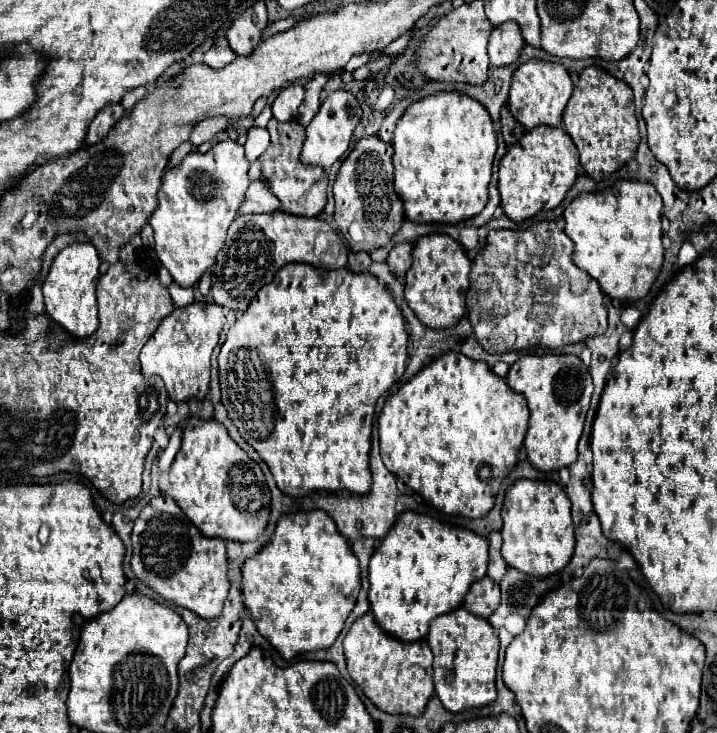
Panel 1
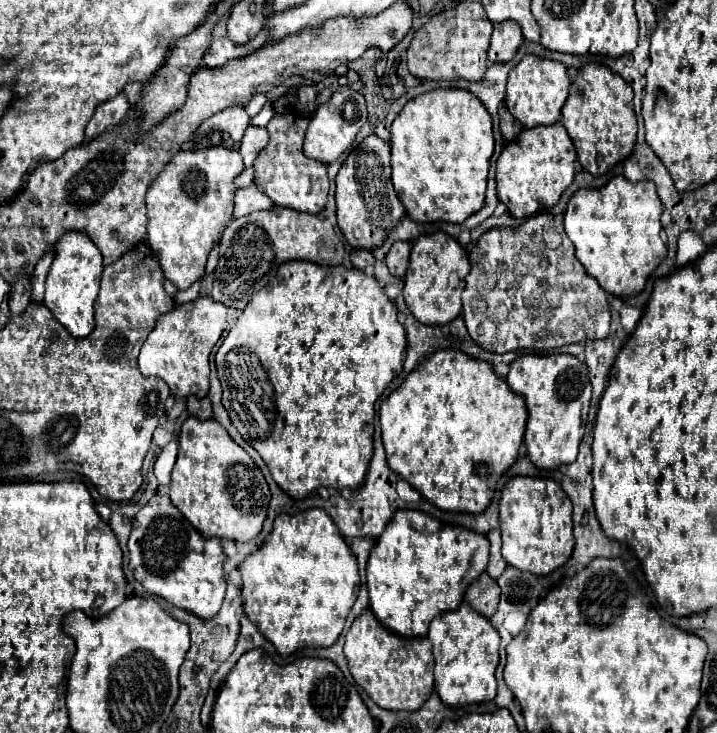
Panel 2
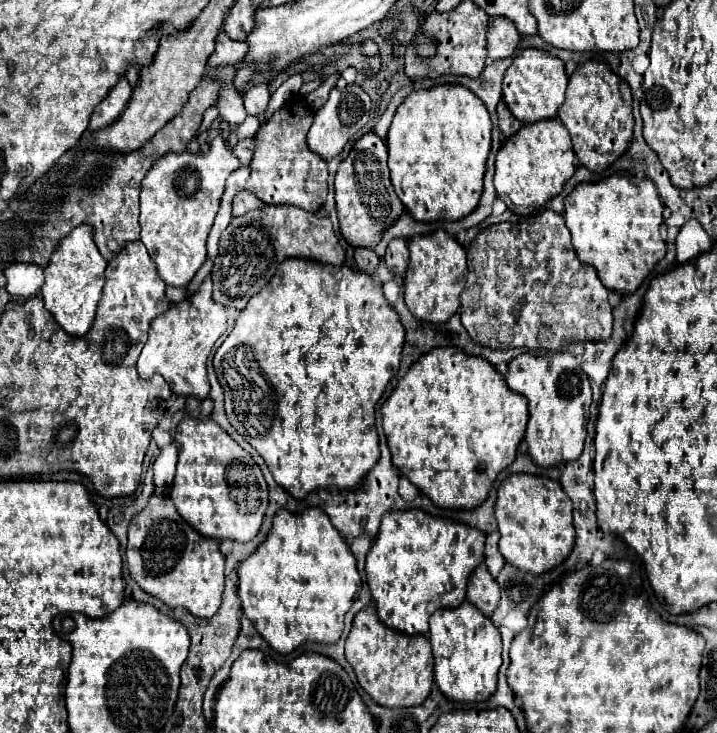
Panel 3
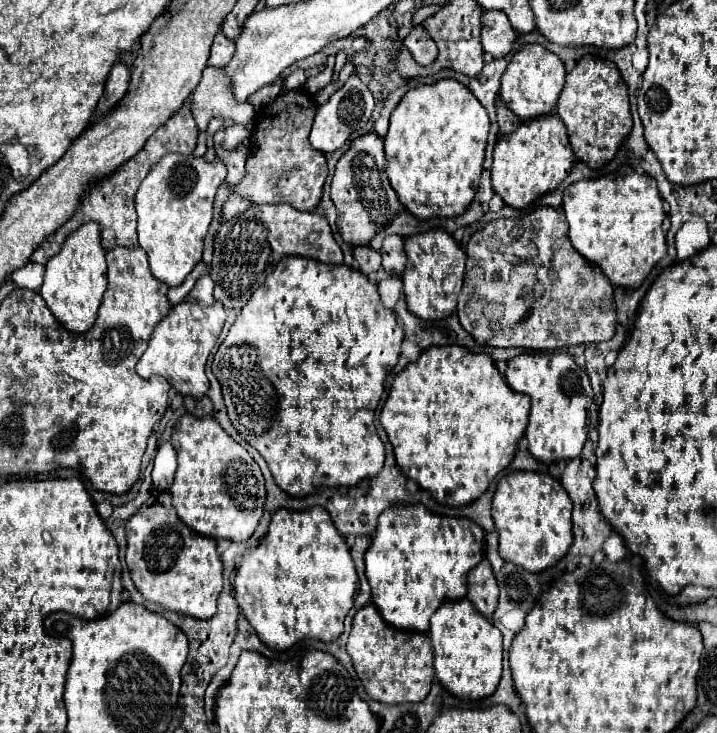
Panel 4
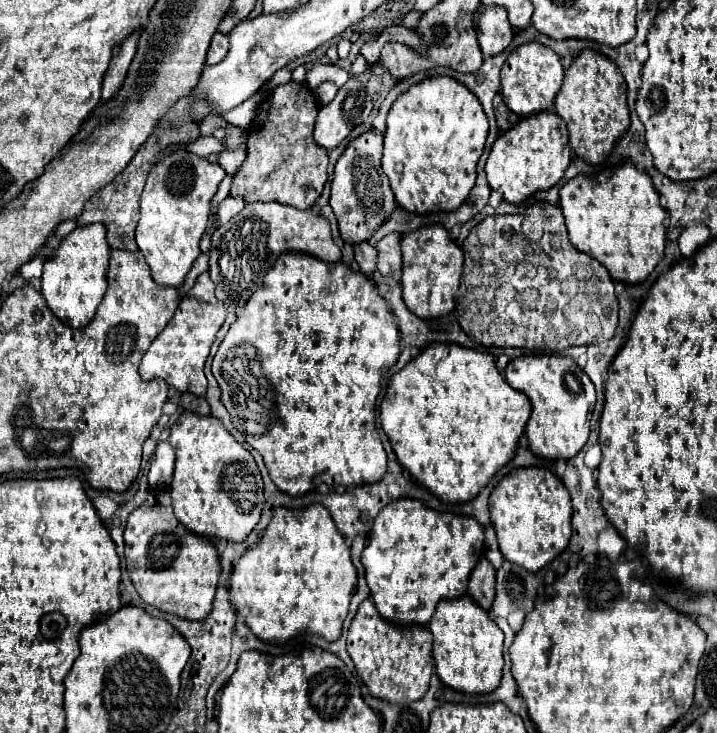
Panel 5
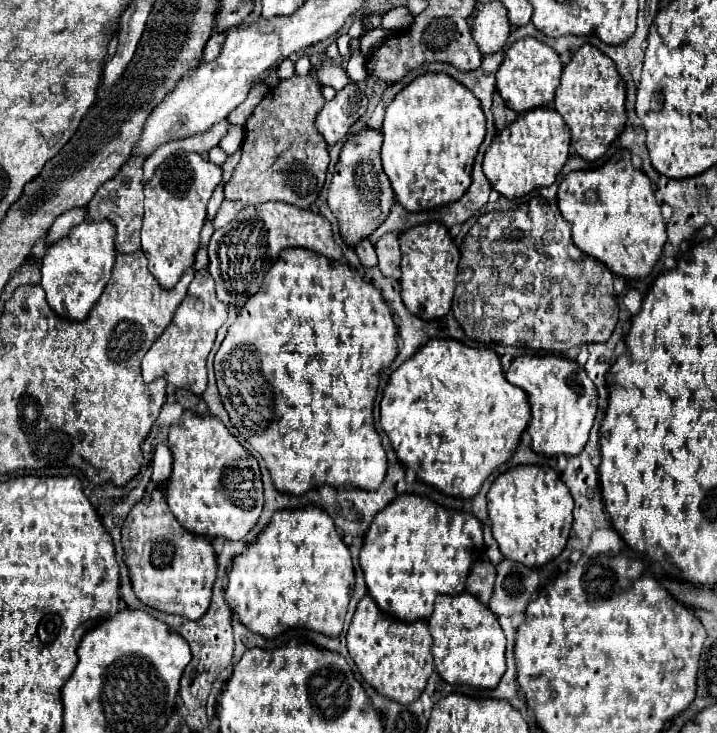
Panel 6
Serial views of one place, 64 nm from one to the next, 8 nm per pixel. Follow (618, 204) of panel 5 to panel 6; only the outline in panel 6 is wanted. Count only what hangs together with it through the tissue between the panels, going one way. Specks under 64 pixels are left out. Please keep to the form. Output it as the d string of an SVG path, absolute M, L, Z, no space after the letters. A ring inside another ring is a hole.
M618 150L596 170L566 174L558 188L558 208L572 224L574 244L604 262L612 274L622 278L646 278L662 254L666 222L660 214L652 182L630 162L628 150Z

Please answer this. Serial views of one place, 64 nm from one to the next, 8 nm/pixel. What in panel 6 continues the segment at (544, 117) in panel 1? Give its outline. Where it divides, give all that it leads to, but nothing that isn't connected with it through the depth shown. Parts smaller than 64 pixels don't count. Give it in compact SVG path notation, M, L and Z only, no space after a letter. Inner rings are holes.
M522 38L506 50L504 60L496 74L496 88L504 98L504 102L508 104L508 108L522 114L538 106L548 106L554 100L554 92L560 84L560 74L562 74L562 62L554 52L554 48L536 38Z

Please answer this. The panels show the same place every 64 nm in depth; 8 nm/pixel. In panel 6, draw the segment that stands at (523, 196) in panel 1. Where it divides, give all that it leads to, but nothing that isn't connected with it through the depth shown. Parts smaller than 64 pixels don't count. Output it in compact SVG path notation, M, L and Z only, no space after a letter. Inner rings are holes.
M540 106L520 114L508 128L500 130L492 144L488 146L482 162L482 170L496 188L506 198L520 198L534 188L554 184L558 172L570 156L570 132L562 116L550 108Z

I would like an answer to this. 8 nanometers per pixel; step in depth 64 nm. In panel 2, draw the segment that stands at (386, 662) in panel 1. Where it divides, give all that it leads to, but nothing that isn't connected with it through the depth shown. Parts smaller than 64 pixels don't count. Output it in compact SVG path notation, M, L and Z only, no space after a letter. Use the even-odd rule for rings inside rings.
M366 608L352 624L346 634L344 656L348 660L348 668L358 686L362 686L368 696L386 710L418 710L434 690L434 656L432 644L428 638L408 640L384 628L374 612Z

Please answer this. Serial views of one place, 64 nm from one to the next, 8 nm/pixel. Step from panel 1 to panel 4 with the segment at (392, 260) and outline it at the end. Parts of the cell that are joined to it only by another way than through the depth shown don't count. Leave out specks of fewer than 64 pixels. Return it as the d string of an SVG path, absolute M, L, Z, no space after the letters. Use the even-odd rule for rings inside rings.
M386 236L382 242L382 268L388 276L400 276L406 266L404 238L402 236Z

